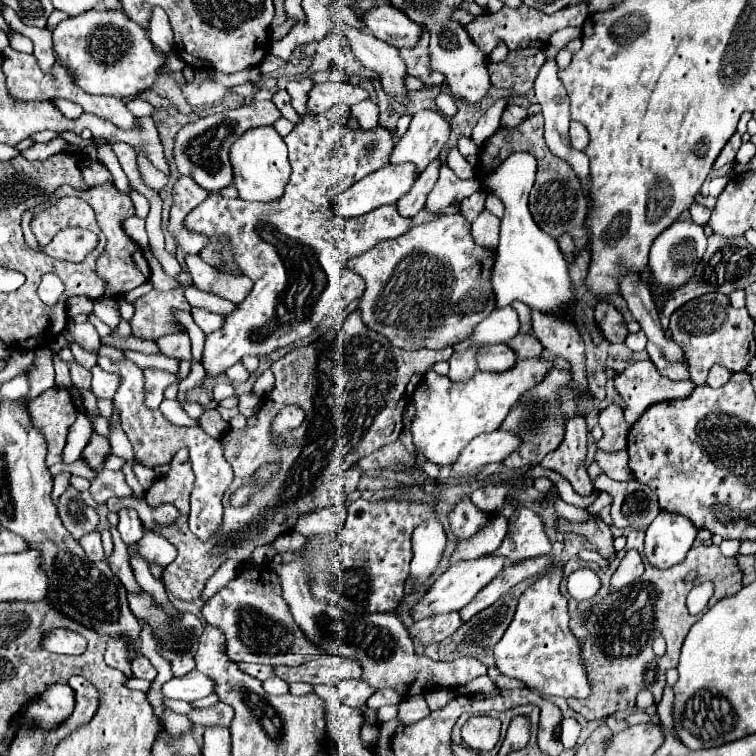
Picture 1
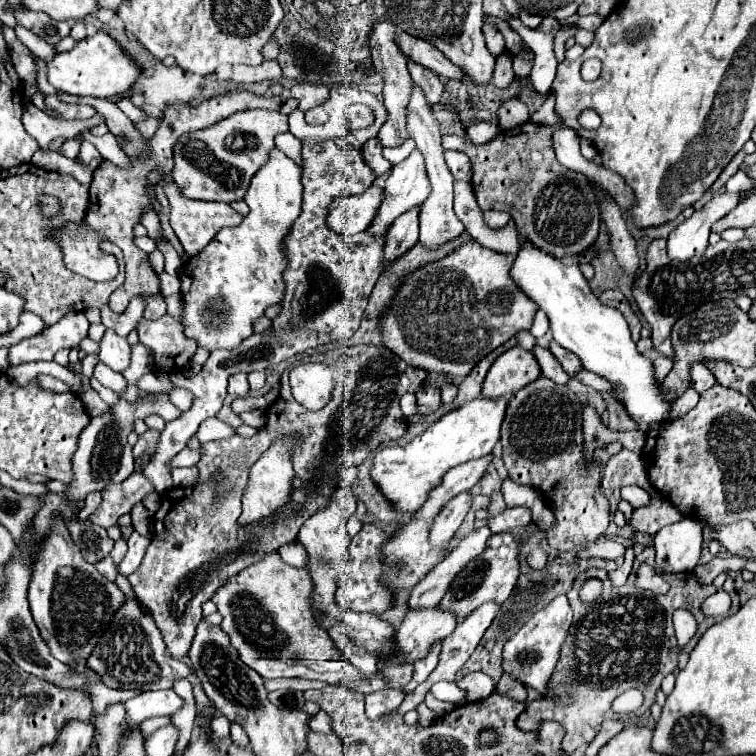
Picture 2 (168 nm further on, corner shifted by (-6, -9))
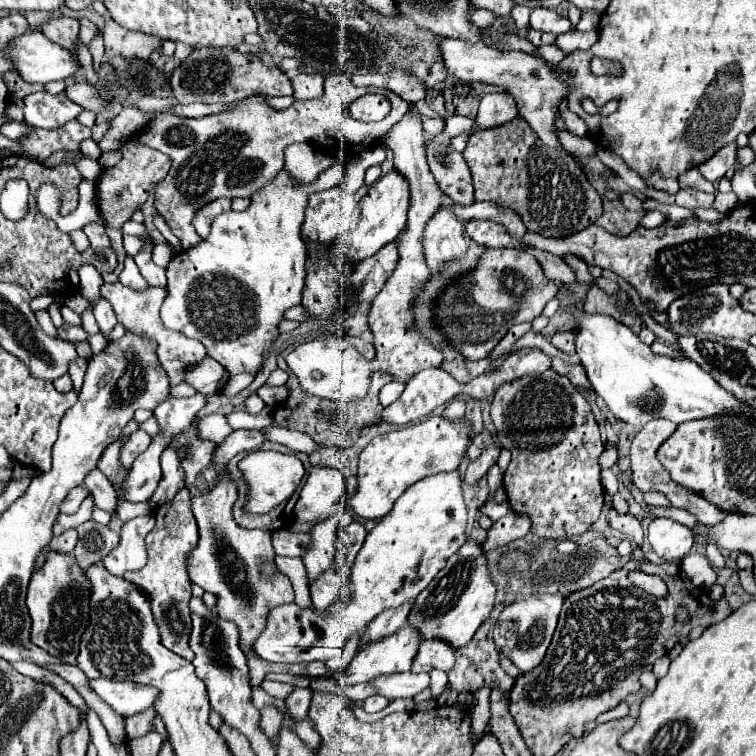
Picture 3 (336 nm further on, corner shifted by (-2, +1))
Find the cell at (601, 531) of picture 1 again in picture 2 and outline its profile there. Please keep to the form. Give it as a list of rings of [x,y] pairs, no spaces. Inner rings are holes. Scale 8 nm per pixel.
[[[539,377],[519,389],[507,407],[501,425],[503,461],[509,477],[519,485],[535,485],[543,491],[555,513],[555,527],[547,531],[547,541],[557,551],[573,551],[605,535],[609,527],[609,501],[599,489],[597,463],[583,463],[581,401],[567,385],[557,385]]]

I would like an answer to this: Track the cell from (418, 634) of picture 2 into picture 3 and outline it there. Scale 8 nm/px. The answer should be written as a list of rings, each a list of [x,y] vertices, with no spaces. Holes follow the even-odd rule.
[[[403,627],[403,629],[399,629],[397,633],[393,633],[393,635],[385,637],[385,639],[369,643],[367,647],[363,647],[363,649],[357,651],[357,655],[351,661],[351,665],[343,671],[345,677],[339,681],[339,685],[341,687],[345,687],[345,685],[357,685],[357,683],[373,681],[377,677],[385,677],[385,675],[409,671],[411,665],[413,665],[413,657],[417,655],[419,643],[421,643],[421,637],[419,637],[417,629],[411,629],[411,627]]]

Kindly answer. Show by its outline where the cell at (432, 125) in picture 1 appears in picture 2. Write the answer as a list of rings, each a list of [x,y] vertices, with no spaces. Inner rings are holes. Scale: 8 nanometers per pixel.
[[[415,149],[407,159],[393,165],[385,185],[385,201],[381,203],[375,221],[367,229],[371,235],[383,235],[391,223],[415,205],[421,205],[431,193],[423,155]]]

